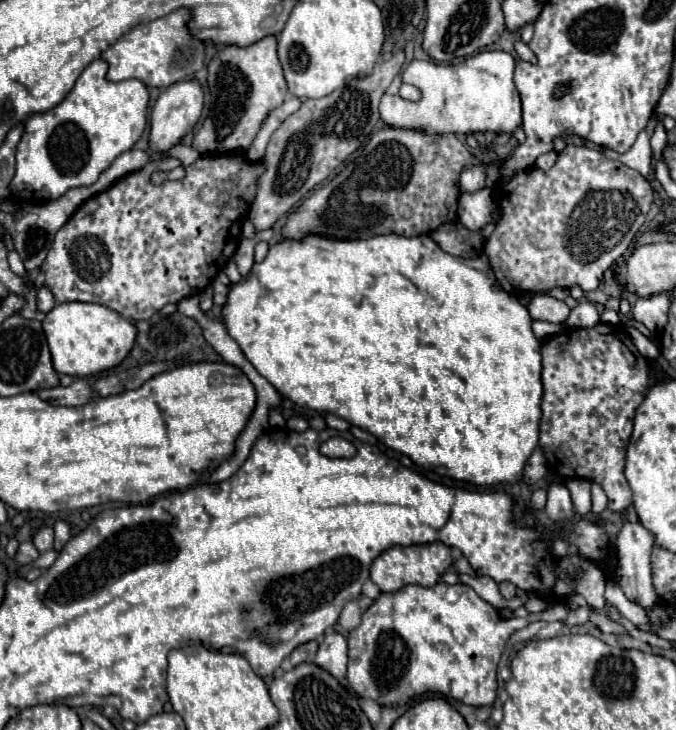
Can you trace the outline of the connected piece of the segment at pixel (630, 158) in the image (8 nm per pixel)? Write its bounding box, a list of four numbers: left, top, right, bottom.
[601,115,657,177]

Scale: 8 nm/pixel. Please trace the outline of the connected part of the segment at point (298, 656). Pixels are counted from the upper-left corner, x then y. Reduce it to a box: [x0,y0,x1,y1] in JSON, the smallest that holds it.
[291,641,317,665]

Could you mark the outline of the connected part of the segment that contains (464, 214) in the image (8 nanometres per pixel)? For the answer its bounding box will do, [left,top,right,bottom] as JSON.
[459,189,495,229]

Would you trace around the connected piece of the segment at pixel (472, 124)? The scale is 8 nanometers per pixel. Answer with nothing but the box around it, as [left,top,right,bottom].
[379,51,521,133]

